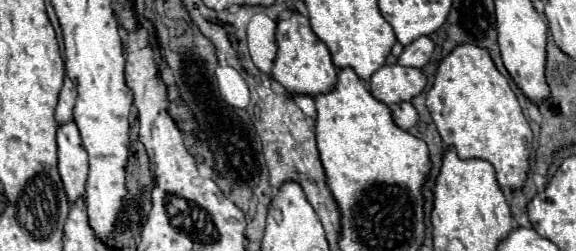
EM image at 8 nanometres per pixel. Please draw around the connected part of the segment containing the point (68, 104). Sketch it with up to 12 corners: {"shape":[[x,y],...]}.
{"shape":[[64,77],[56,121],[72,121],[76,85]]}

